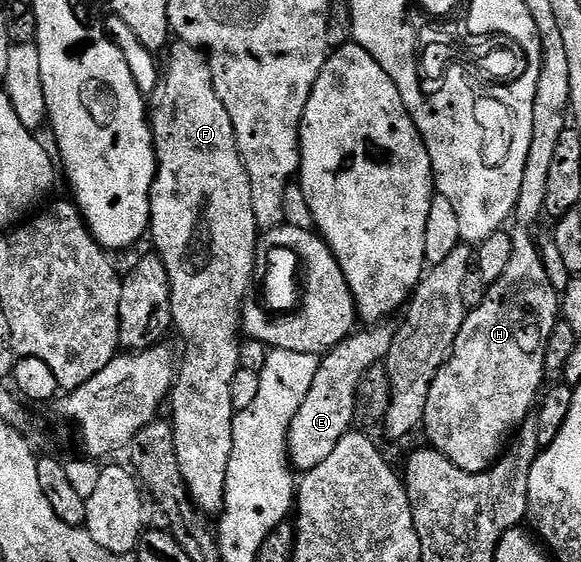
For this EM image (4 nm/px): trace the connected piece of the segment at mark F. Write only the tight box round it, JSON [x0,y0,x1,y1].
[148,39,260,514]

